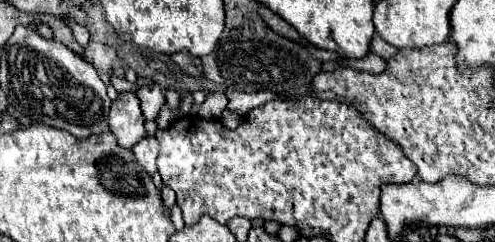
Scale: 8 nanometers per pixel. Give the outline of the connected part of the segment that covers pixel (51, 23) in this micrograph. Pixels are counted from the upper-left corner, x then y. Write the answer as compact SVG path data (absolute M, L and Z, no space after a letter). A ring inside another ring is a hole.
M51 16L51 18L43 18L43 20L39 20L39 24L47 24L47 26L53 30L53 38L55 38L57 42L65 44L67 48L71 48L71 50L73 50L73 52L77 52L77 54L81 54L81 52L83 52L83 48L75 42L75 38L73 38L71 30L65 26L65 22L63 22L63 20L55 20L55 16Z

